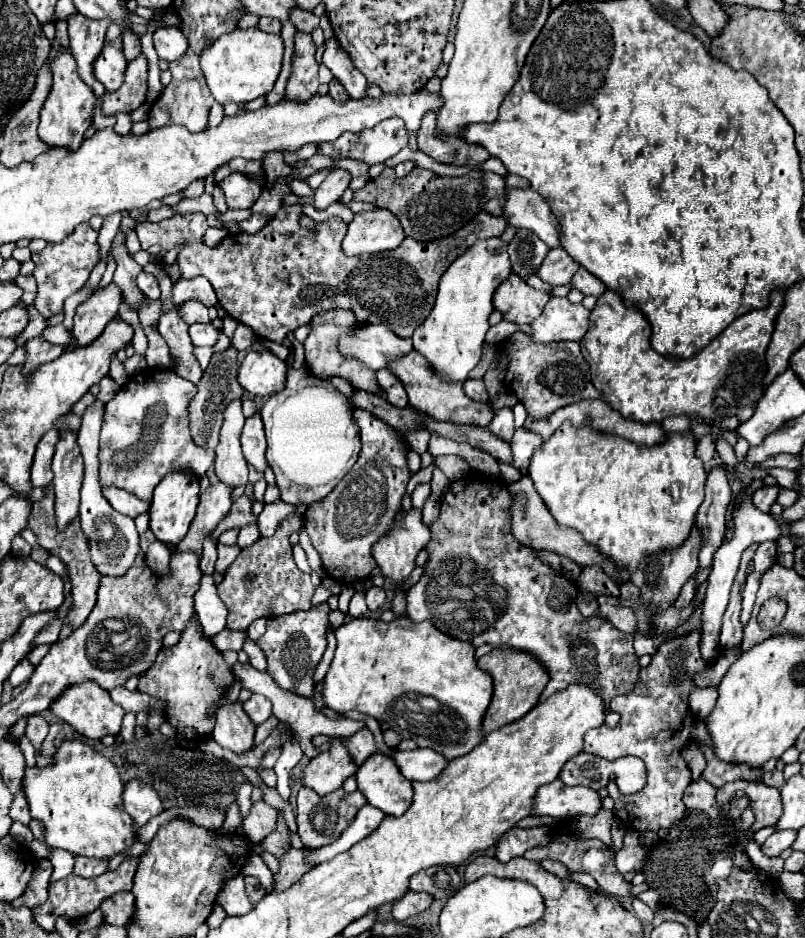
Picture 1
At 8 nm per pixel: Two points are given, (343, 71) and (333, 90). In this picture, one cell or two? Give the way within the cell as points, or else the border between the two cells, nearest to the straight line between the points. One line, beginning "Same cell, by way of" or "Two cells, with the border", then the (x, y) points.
Two cells, with the border (335, 78), (338, 81), (340, 81), (342, 85), (344, 85), (346, 91), (348, 91), (349, 96), (351, 98)

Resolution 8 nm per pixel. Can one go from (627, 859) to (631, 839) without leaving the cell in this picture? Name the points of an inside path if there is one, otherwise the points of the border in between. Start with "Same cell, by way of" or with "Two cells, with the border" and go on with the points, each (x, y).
Same cell, by way of (631, 849)

